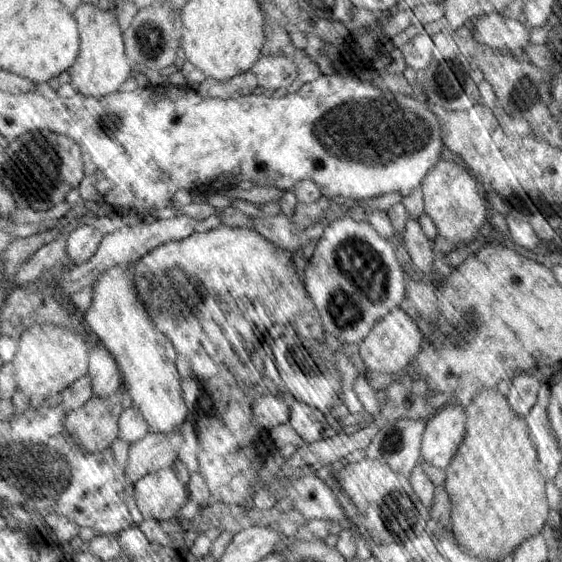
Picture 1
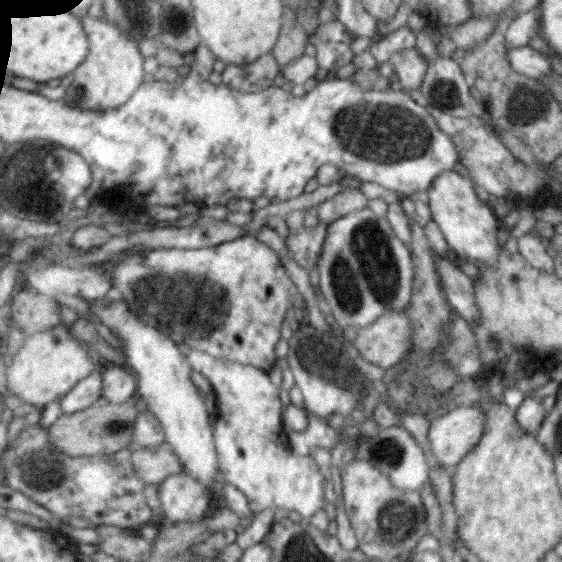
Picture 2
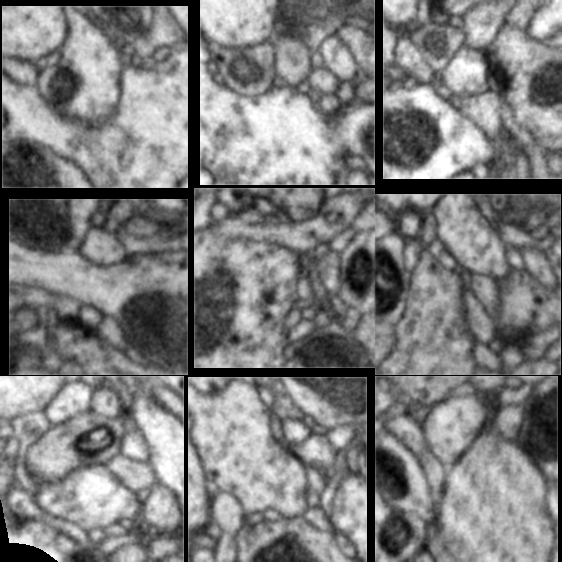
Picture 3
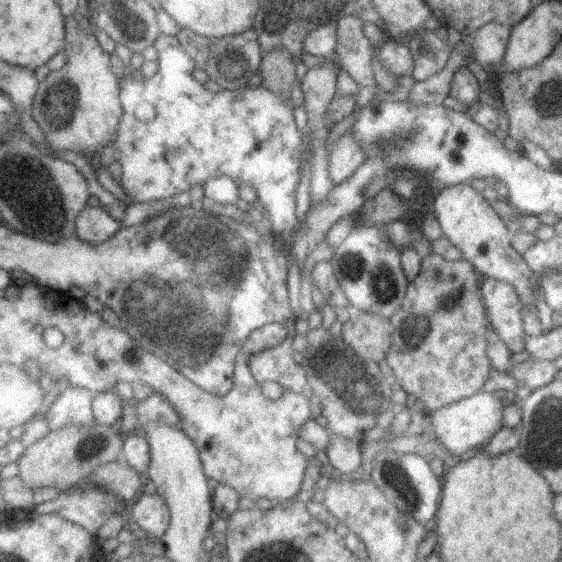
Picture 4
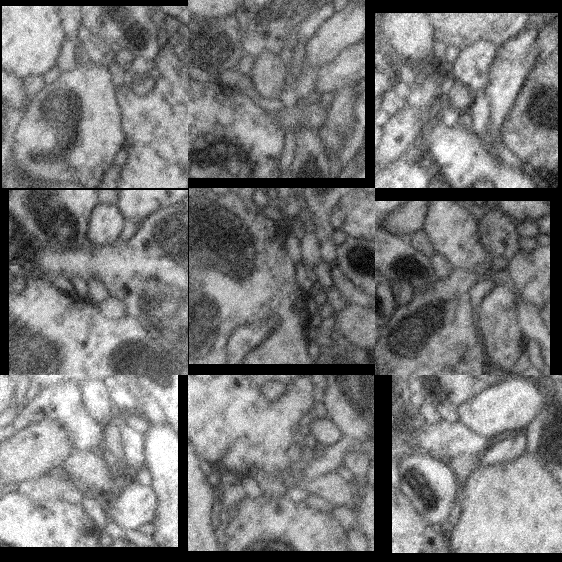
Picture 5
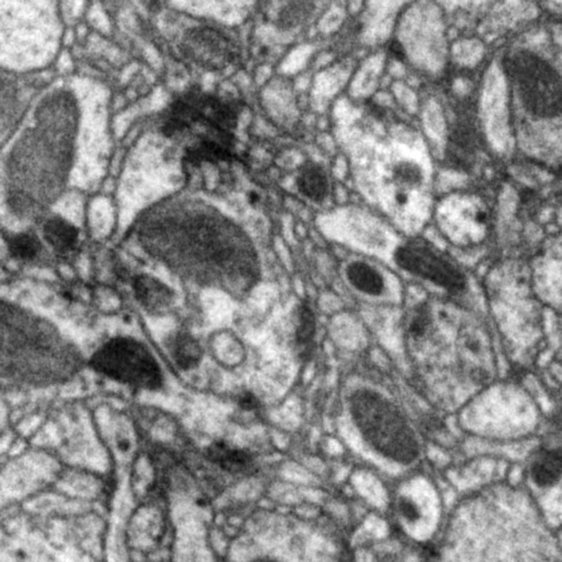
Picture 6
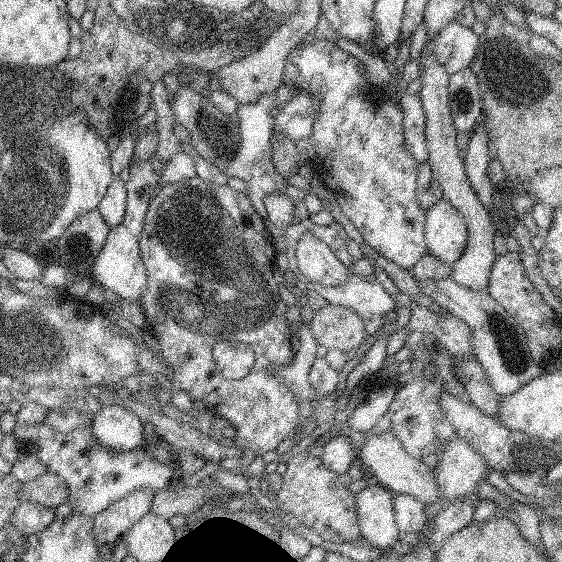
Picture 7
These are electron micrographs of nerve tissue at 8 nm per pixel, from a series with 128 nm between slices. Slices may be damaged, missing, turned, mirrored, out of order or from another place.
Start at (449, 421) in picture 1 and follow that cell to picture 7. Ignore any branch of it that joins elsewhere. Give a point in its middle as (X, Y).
(552, 405)

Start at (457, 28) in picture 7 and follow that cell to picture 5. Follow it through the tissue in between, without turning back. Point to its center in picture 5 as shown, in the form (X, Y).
(471, 67)

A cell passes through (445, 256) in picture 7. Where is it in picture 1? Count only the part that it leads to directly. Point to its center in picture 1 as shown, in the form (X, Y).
(450, 199)

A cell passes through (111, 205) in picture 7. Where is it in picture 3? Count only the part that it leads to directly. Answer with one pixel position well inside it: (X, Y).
(103, 248)

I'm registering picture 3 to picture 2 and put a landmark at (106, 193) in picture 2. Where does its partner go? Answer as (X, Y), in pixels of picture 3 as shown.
(113, 207)

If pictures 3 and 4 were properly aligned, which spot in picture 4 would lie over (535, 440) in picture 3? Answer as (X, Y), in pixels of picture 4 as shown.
(537, 441)

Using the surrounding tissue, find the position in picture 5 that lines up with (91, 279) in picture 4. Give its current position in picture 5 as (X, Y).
(99, 281)

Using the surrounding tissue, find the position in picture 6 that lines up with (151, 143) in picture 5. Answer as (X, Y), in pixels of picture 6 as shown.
(149, 138)

